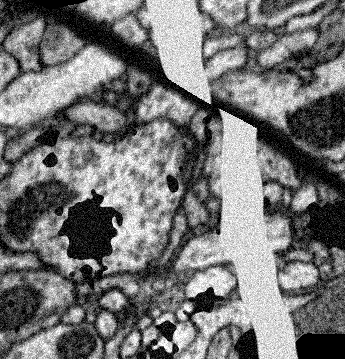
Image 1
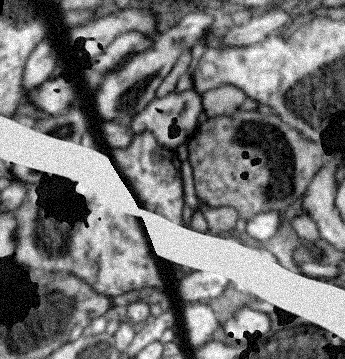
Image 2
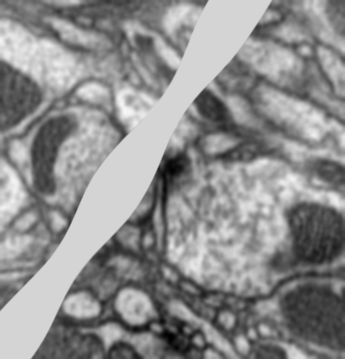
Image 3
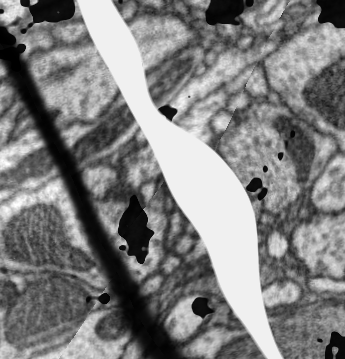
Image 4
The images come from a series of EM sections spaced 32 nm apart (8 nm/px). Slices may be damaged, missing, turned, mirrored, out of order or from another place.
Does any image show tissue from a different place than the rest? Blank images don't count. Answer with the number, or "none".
none

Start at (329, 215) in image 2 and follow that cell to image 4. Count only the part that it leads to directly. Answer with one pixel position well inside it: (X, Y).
(333, 189)

